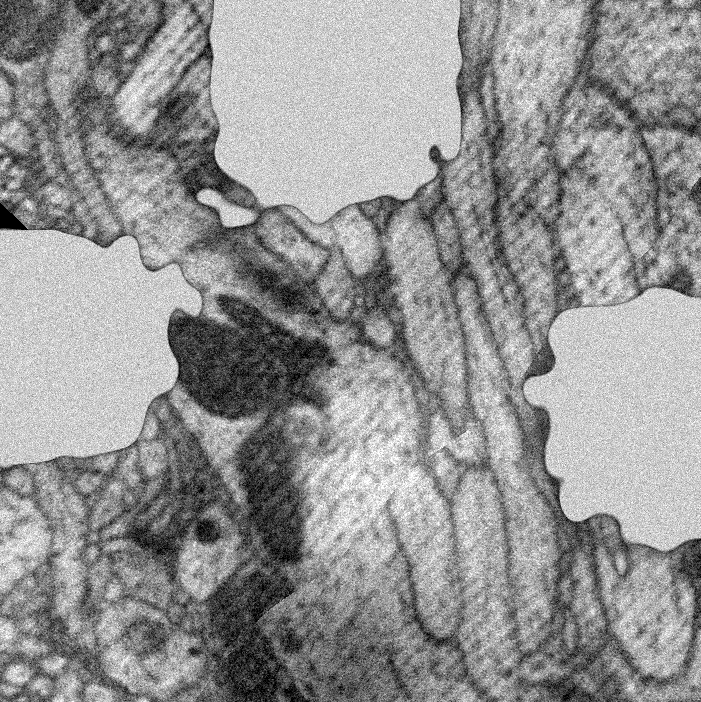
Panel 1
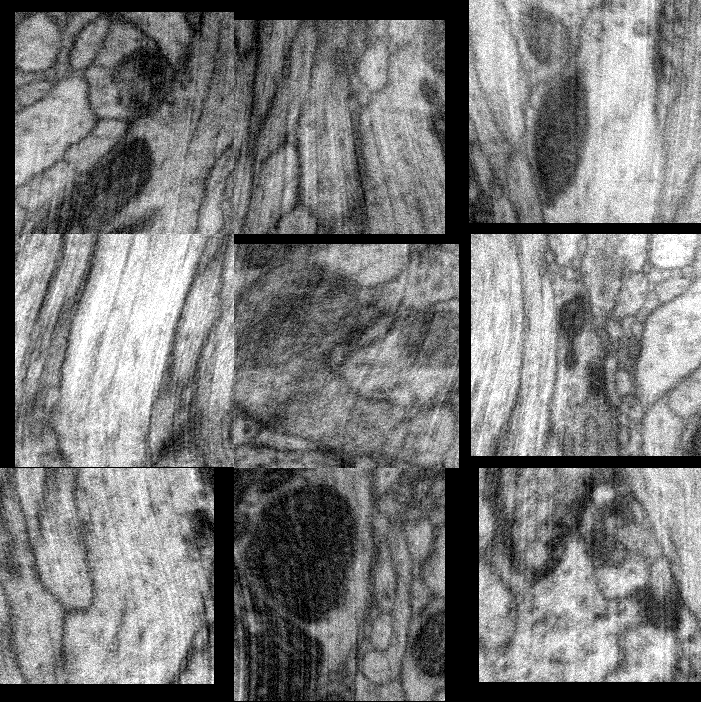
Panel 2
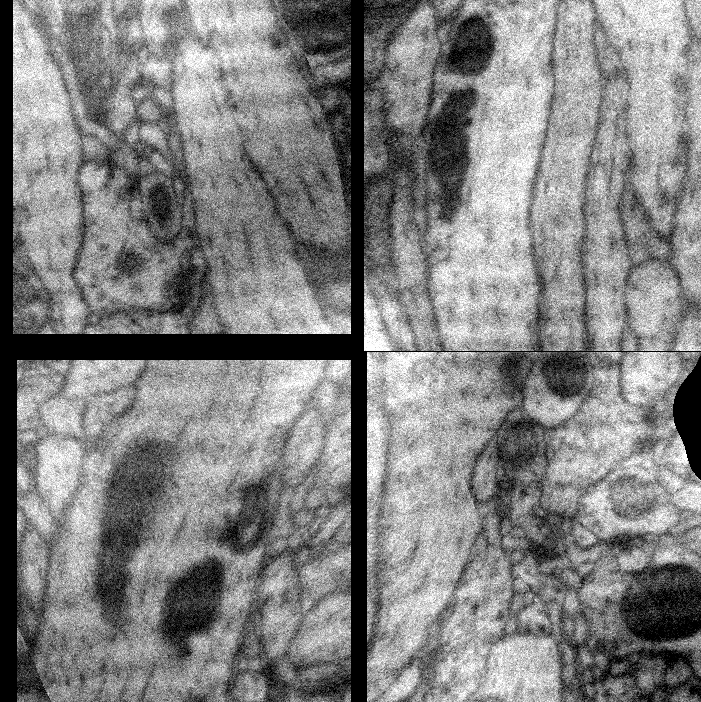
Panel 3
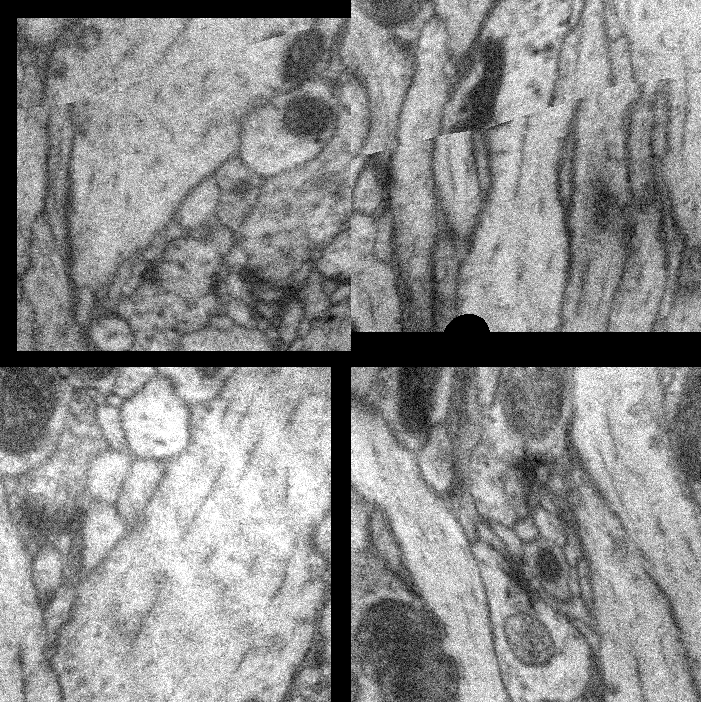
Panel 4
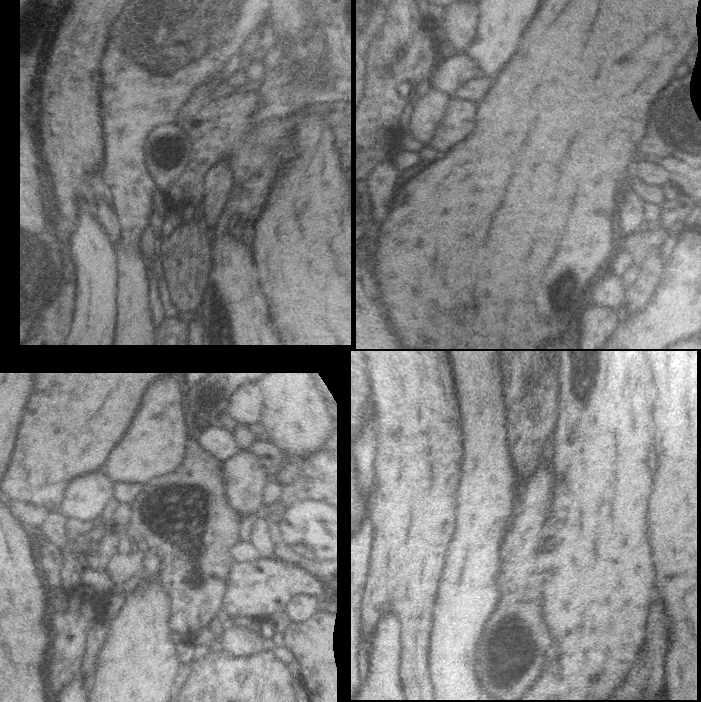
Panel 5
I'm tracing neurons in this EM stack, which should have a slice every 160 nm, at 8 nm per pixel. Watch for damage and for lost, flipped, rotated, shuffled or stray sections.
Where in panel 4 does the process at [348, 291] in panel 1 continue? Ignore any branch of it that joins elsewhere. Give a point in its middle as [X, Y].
[104, 527]

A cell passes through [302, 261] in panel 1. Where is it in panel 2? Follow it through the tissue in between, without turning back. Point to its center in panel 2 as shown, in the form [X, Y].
[35, 194]

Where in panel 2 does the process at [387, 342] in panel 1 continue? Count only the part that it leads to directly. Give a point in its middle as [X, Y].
[373, 66]

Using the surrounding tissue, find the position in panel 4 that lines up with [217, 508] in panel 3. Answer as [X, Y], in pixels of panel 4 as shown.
[261, 566]

